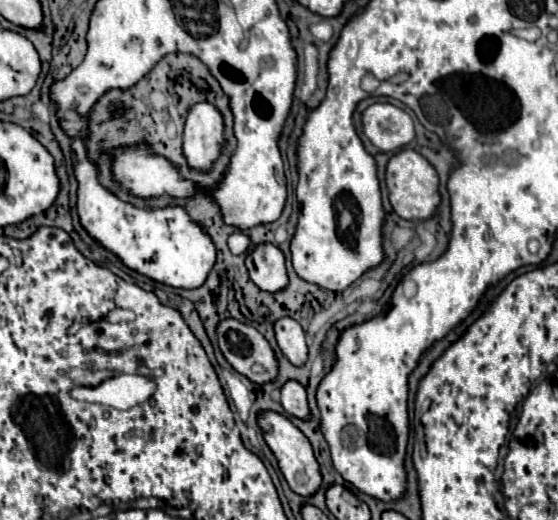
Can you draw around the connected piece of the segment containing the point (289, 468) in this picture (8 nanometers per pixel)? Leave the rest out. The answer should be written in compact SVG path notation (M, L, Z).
M274 411L264 413L258 423L260 423L262 431L264 431L264 439L266 439L268 447L272 449L272 453L278 459L278 467L280 467L282 475L286 477L290 489L294 493L302 495L302 497L316 495L316 491L322 485L322 473L320 473L320 465L318 465L318 461L314 457L314 449L312 449L308 437L296 425L292 425L284 415L274 413Z

